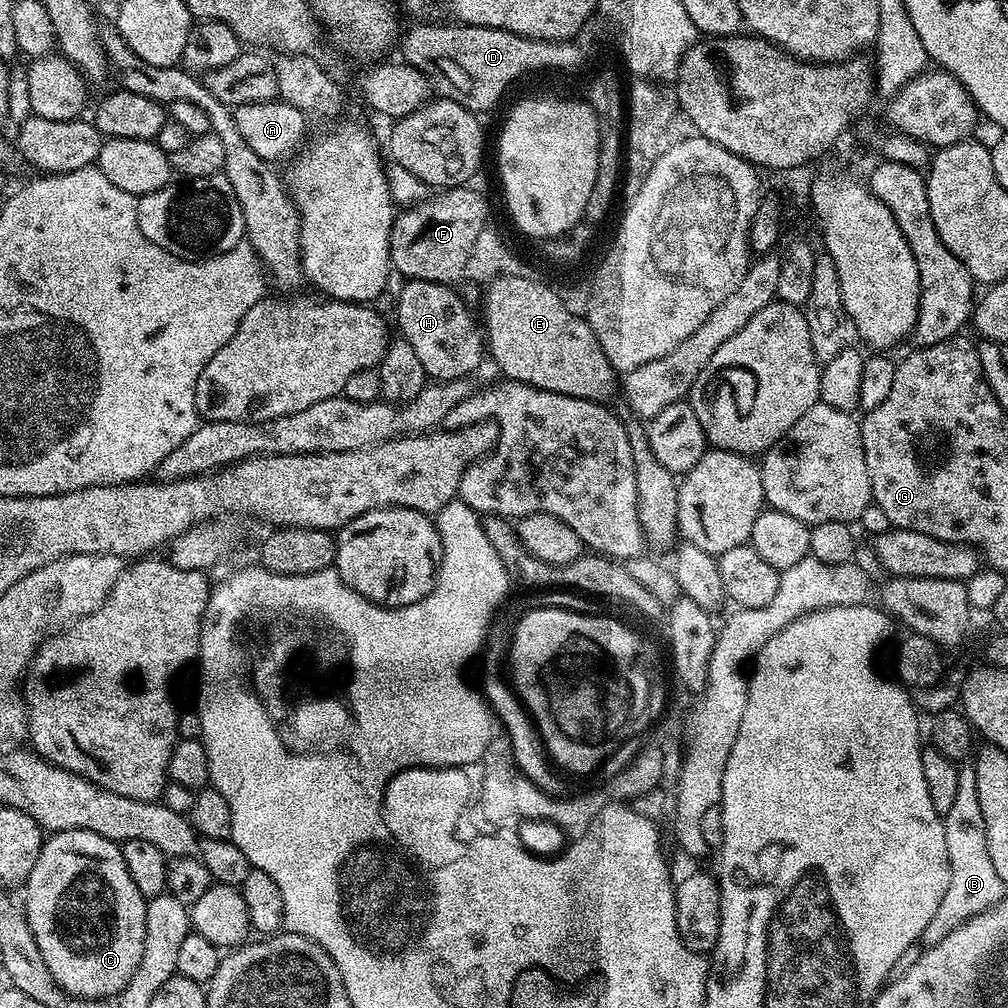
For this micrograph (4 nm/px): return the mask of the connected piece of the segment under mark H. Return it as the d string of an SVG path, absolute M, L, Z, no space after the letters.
M405 279L403 283L400 293L396 296L396 324L400 327L399 335L418 354L426 376L436 382L471 377L470 374L479 366L480 359L483 356L485 359L486 344L482 339L482 332L477 321L475 324L471 314L468 313L469 305L462 299L461 293L455 292L457 290L455 287L438 282Z

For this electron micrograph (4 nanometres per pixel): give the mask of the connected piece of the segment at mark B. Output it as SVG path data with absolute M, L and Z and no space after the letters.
M963 765L960 768L957 797L943 817L947 854L951 866L951 882L947 886L942 902L939 903L938 910L927 923L926 930L921 936L921 943L925 947L932 947L942 942L943 938L969 918L992 908L994 903L1003 899L1006 892L1006 886L995 873L990 852L986 847L985 823L978 803L975 774L975 769L971 765Z

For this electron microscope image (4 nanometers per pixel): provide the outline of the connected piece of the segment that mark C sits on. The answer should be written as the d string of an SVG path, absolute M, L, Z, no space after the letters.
M75 828L65 832L51 833L45 839L42 850L38 854L38 862L34 862L34 870L30 870L30 878L22 889L24 917L28 920L30 930L34 934L34 942L38 942L38 950L42 950L42 959L45 960L46 967L50 969L54 982L67 996L77 996L87 1000L106 1000L119 997L120 992L126 986L126 982L130 982L130 978L134 978L134 970L138 970L138 962L142 962L148 905L145 896L138 890L138 886L134 886L134 881L130 879L130 870L126 870L126 862L122 858L120 850L121 845L117 841L102 838L102 834L94 834L90 830Z

